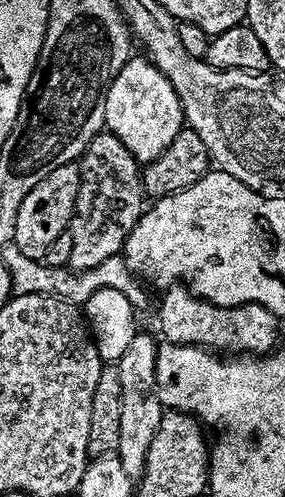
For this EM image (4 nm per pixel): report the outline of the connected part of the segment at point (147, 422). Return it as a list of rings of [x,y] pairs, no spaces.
[[[144,330],[138,331],[128,343],[127,350],[123,350],[123,354],[115,362],[119,374],[119,394],[122,395],[116,454],[123,464],[123,470],[132,478],[140,478],[143,474],[147,462],[147,446],[151,446],[151,438],[155,438],[155,430],[159,430],[163,415],[163,405],[157,396],[155,382],[157,346],[156,339],[152,340]]]

